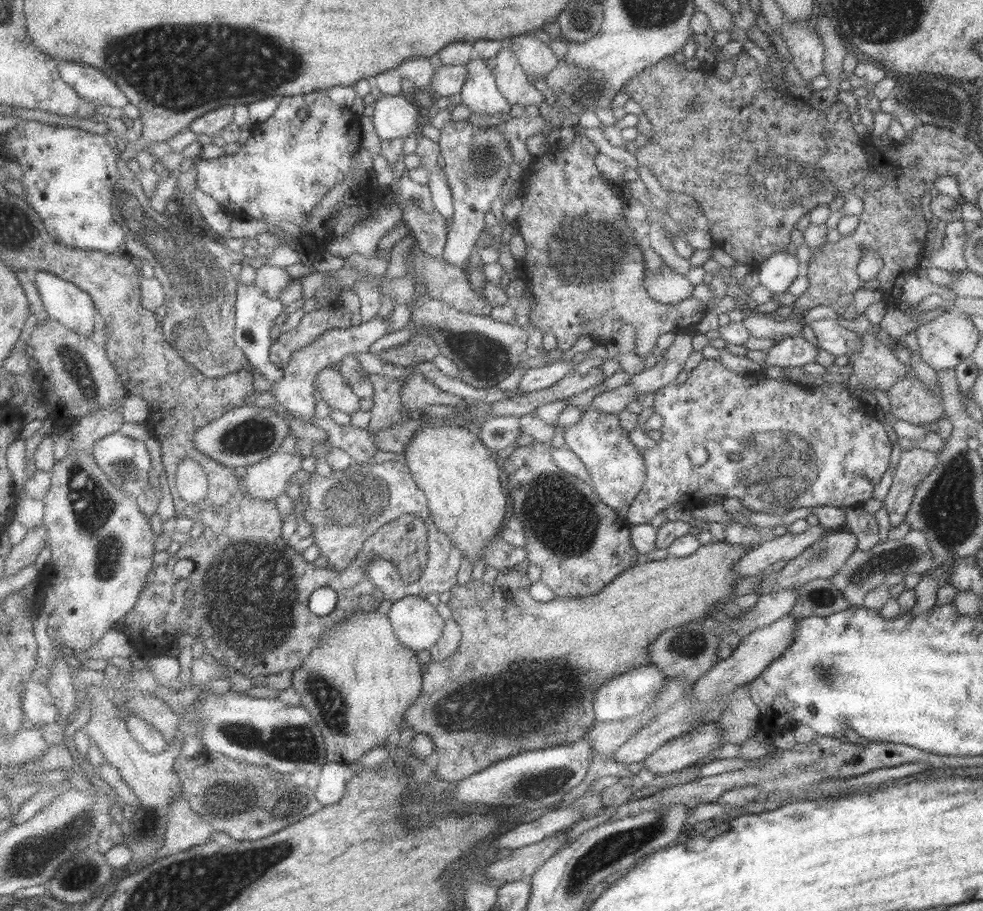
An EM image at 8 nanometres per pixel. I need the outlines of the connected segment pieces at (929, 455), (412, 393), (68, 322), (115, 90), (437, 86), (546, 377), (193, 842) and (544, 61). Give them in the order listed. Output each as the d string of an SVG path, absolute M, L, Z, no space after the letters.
M911 448L900 453L892 483L884 497L884 506L891 528L904 520L915 487L935 466L937 455L939 454L921 448Z
M412 374L402 390L402 402L405 408L413 415L417 415L421 409L429 404L443 404L446 406L466 408L470 401L441 390L425 374Z
M49 271L36 272L34 280L48 317L83 336L93 336L102 321L87 292Z
M70 60L61 62L60 69L63 80L87 102L116 109L125 108L130 103L126 93L103 69Z
M453 64L441 65L433 77L429 91L437 97L450 97L455 94L461 94L470 71L468 65L453 66Z
M557 361L543 367L531 368L521 378L518 389L525 393L545 390L557 384L571 372L570 361Z
M183 796L175 800L169 817L170 827L167 828L165 848L153 861L205 844L217 832L214 824L206 821L199 812L193 811L190 803Z
M533 34L515 35L511 40L514 53L531 78L534 76L544 80L561 61L553 52L550 43L541 42Z

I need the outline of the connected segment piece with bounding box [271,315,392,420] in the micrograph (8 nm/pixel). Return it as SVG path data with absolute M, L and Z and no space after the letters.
M391 315L387 318L376 316L368 322L347 329L332 329L314 344L295 352L291 362L282 367L283 380L272 383L271 391L275 394L278 403L285 408L284 411L304 416L308 420L309 417L315 416L315 408L317 408L315 404L320 398L315 394L315 387L313 387L319 373L328 368L331 363L343 362L347 355L369 352L371 344L375 344L379 338L391 333Z

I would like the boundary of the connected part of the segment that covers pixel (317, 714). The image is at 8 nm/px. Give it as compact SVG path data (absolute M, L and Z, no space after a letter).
M361 611L345 619L334 631L323 634L321 645L301 667L292 671L291 687L300 695L300 704L311 712L322 728L329 761L353 767L369 750L386 746L385 740L395 730L403 730L407 709L422 694L424 680L417 653L399 640L388 612Z

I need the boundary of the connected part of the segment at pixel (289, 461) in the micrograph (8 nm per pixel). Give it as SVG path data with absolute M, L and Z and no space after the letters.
M281 451L264 458L261 462L244 469L242 488L246 494L271 500L285 494L291 485L292 476L301 470L302 455Z

